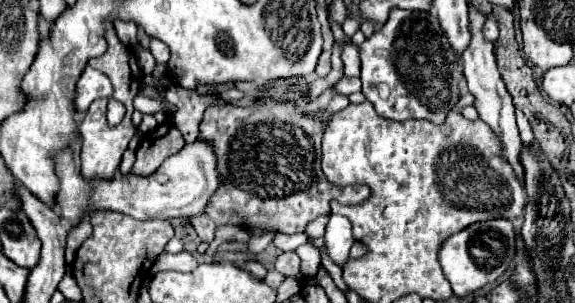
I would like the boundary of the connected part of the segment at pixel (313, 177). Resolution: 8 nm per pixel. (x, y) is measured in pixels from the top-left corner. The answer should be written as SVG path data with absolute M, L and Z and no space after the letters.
M328 87L320 99L316 99L308 113L306 105L282 105L282 103L264 103L260 107L236 107L236 105L210 105L204 111L204 119L200 123L200 139L214 141L218 153L218 171L222 177L222 187L212 197L206 213L202 217L190 219L198 237L202 241L212 241L216 227L220 225L244 225L256 229L276 229L280 233L304 233L306 225L322 215L330 213L330 201L340 201L346 205L356 205L370 195L366 185L330 185L326 181L320 167L320 141L324 135L324 123L328 117L350 105L348 95L340 95L334 87Z

